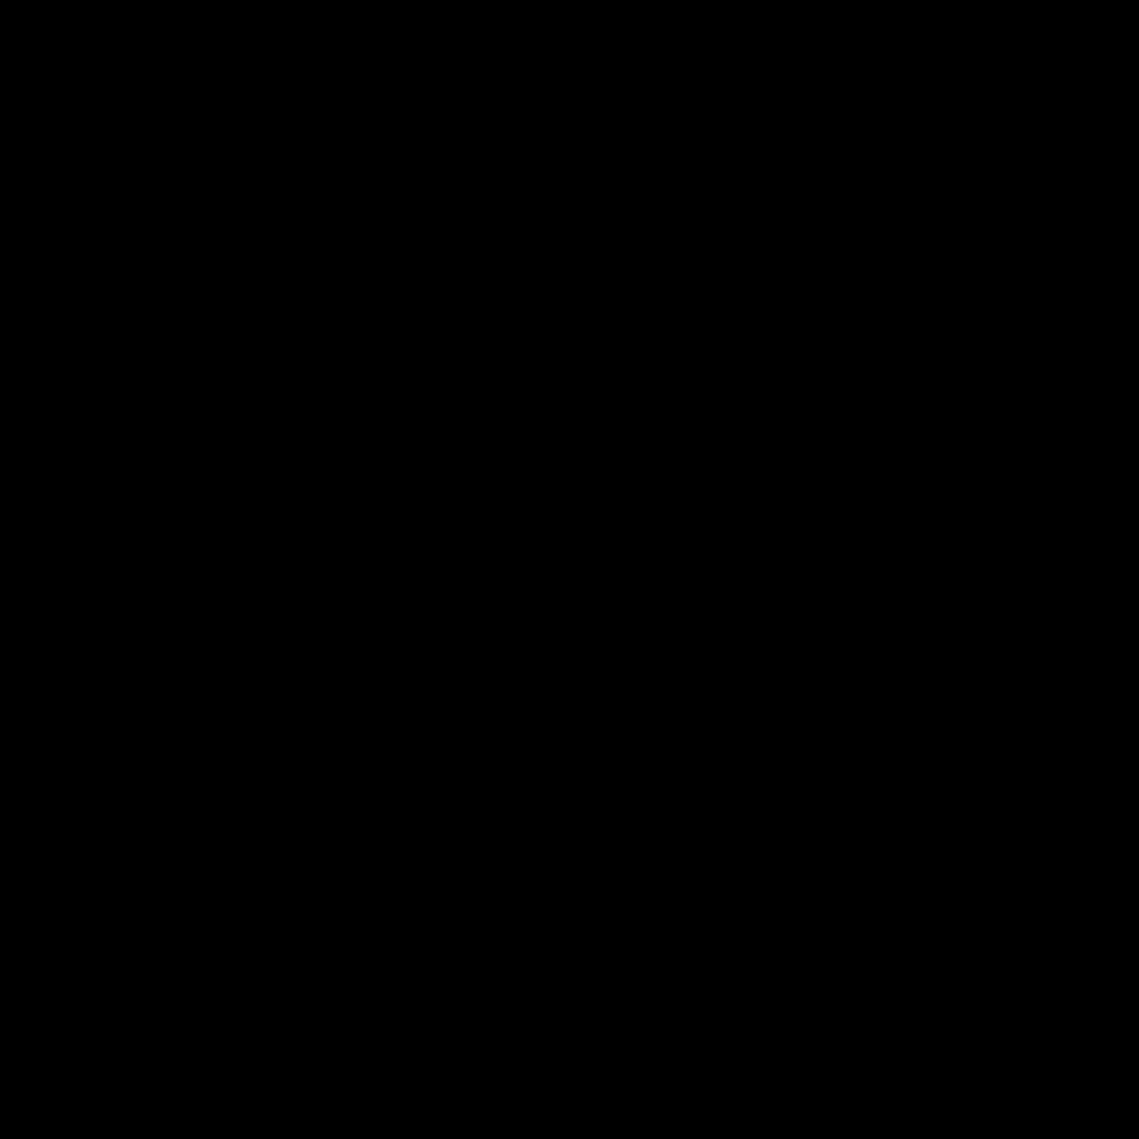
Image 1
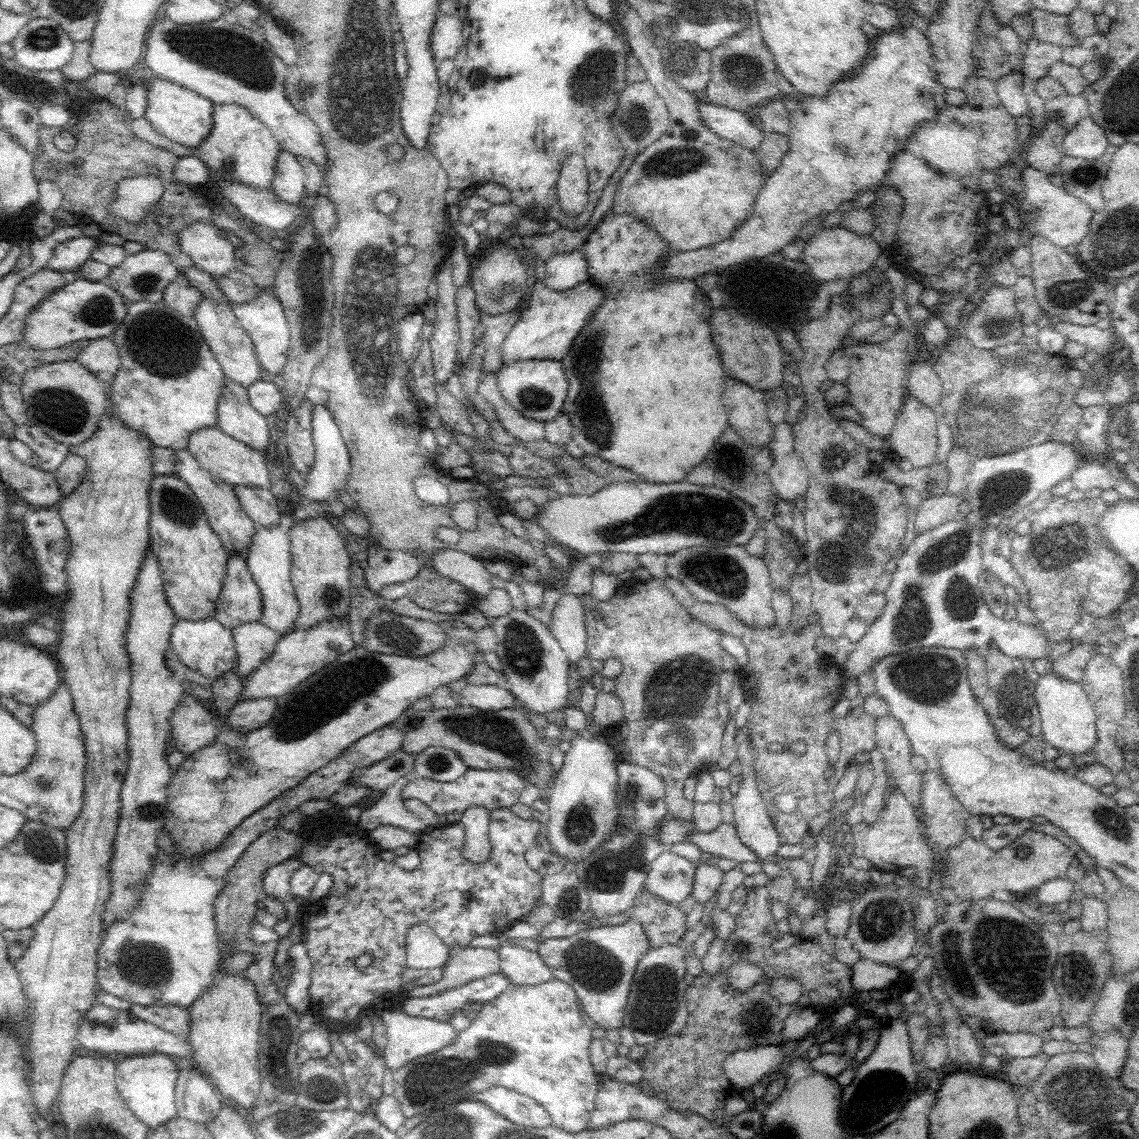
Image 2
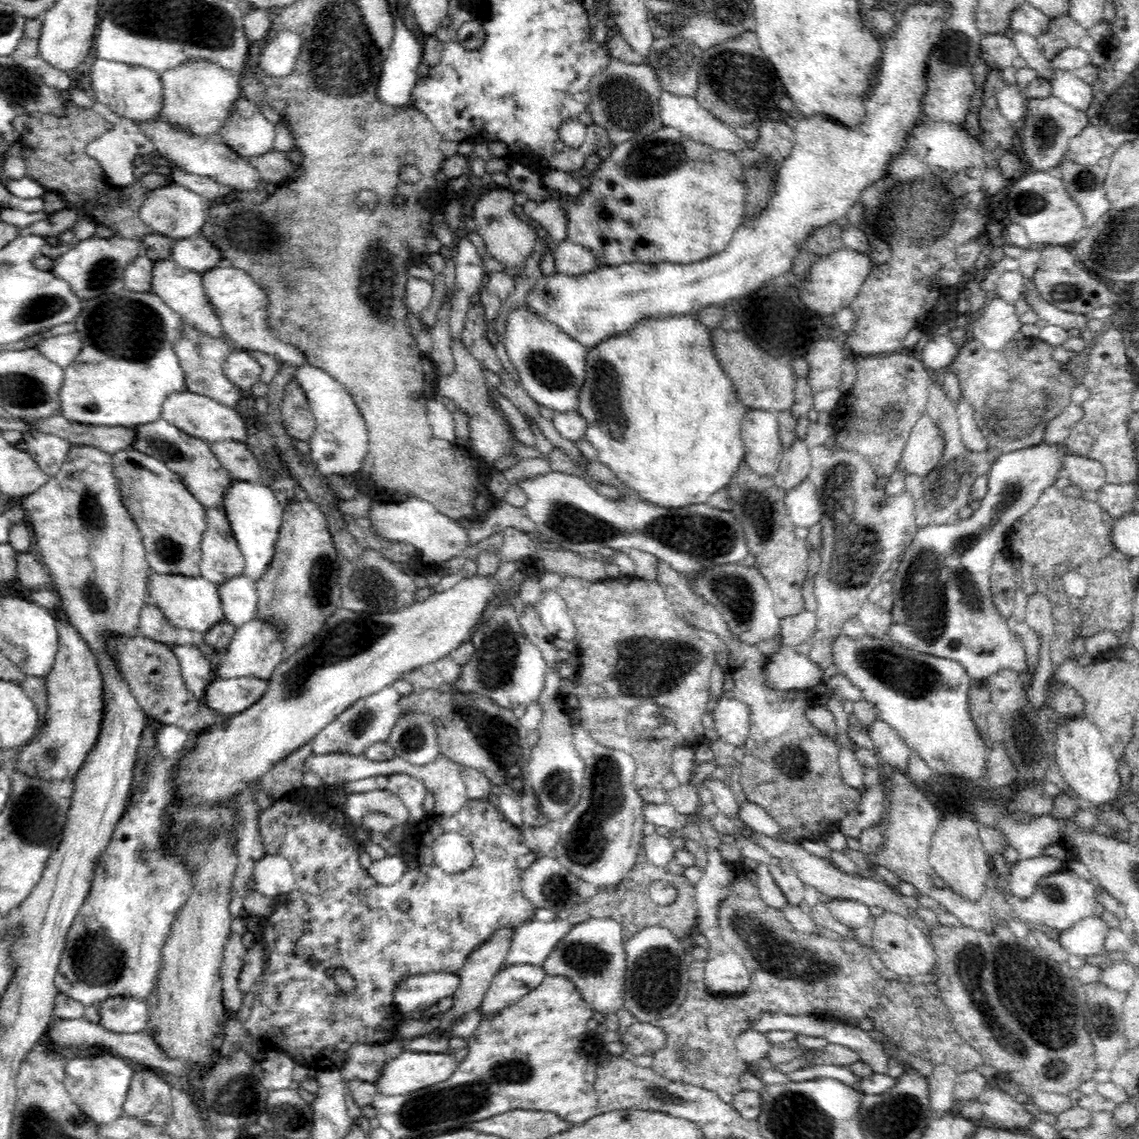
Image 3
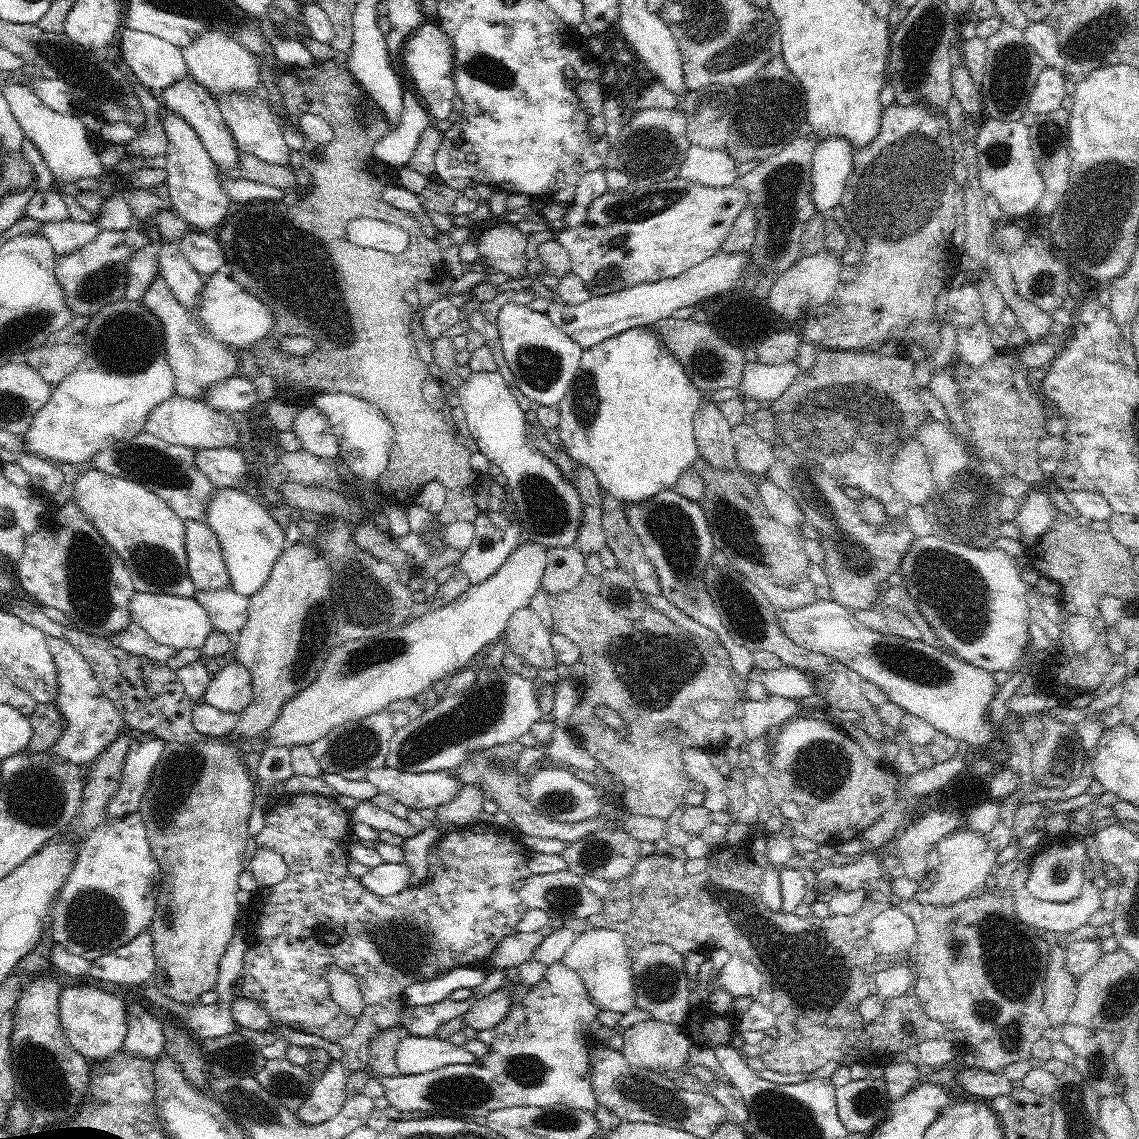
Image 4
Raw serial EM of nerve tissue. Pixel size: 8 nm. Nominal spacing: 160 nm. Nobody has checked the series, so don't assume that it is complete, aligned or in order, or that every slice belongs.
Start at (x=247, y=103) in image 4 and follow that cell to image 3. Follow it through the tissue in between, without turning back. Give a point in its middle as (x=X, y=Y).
(x=244, y=131)

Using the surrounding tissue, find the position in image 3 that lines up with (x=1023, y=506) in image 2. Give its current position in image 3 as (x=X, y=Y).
(x=1034, y=502)

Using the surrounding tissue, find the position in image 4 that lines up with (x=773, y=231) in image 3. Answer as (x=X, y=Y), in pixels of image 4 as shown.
(x=772, y=233)

